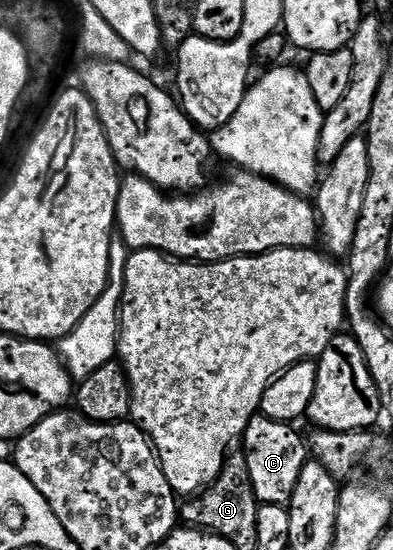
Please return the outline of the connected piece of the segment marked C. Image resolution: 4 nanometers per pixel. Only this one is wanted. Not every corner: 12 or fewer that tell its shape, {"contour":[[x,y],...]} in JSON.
{"contour":[[261,414],[240,448],[259,505],[289,505],[308,444]]}

